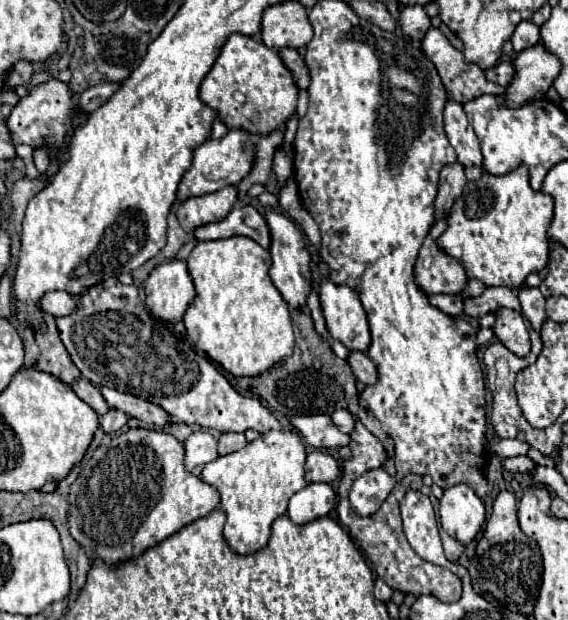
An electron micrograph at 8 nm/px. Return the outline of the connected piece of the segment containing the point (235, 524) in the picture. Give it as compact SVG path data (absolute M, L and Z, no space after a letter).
M267 431L267 433L259 435L259 439L255 439L253 443L247 443L241 451L229 453L225 457L217 457L215 461L211 461L203 467L201 481L215 487L221 495L219 509L227 515L227 521L223 527L223 537L235 553L249 555L267 545L273 521L287 511L289 497L307 485L305 471L303 471L305 457L307 457L307 451L305 451L301 435L297 431Z

